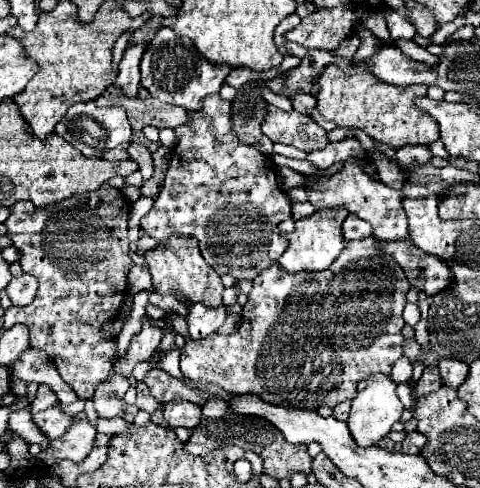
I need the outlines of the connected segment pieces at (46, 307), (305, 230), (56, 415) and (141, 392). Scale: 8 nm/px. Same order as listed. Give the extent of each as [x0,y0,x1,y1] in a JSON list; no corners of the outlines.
[[4,184,134,400],[278,208,348,272],[32,406,74,438],[136,382,158,414]]

